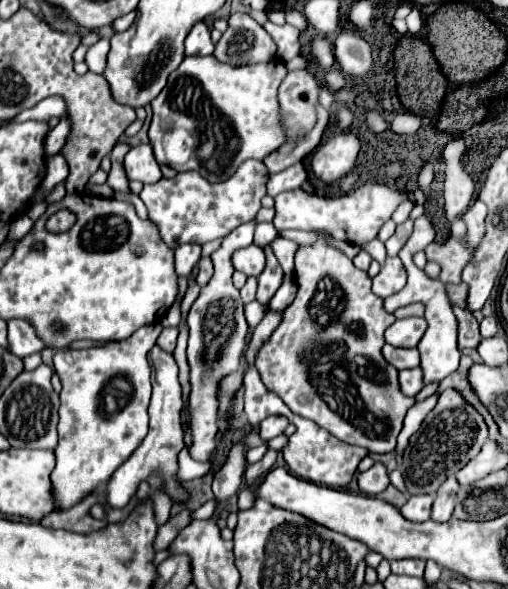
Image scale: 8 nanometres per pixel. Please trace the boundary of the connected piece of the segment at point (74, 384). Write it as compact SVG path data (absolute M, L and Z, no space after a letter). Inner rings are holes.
M145 325L137 333L133 333L125 341L111 341L103 347L89 347L89 349L59 349L53 357L55 373L61 379L61 407L59 407L59 445L55 447L57 465L51 473L53 491L57 495L57 503L63 509L73 507L79 503L85 495L95 491L101 483L107 483L113 475L113 471L137 449L137 445L147 435L147 407L151 399L151 367L147 363L147 353L155 345L161 325Z

